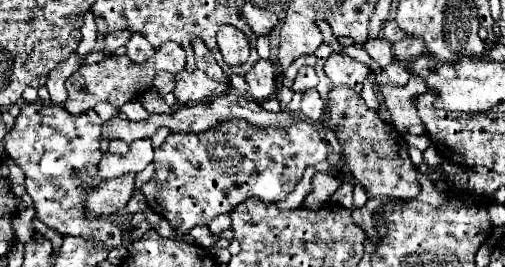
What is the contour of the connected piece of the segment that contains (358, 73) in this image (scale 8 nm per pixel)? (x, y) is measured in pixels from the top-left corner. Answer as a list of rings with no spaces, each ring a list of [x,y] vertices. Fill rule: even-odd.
[[[332,54],[324,64],[326,76],[334,86],[348,86],[354,92],[362,92],[362,80],[370,74],[370,66],[352,60],[346,54]]]

